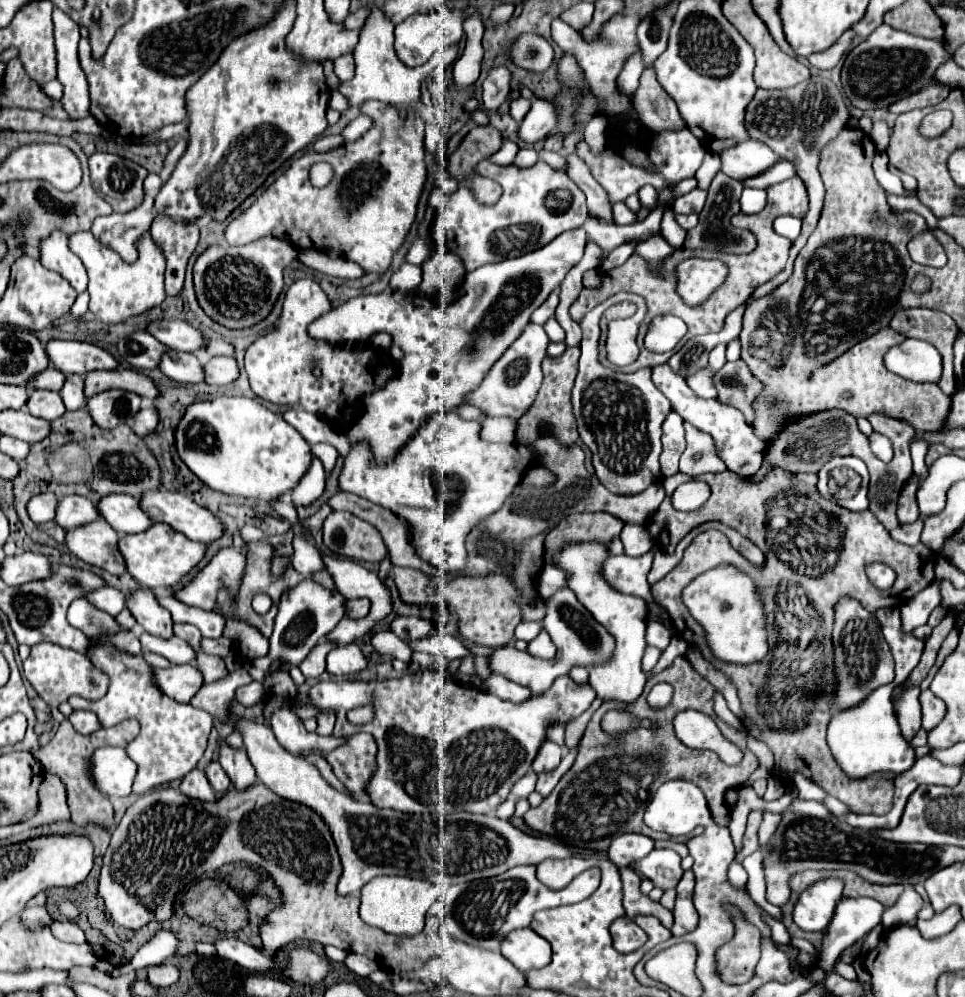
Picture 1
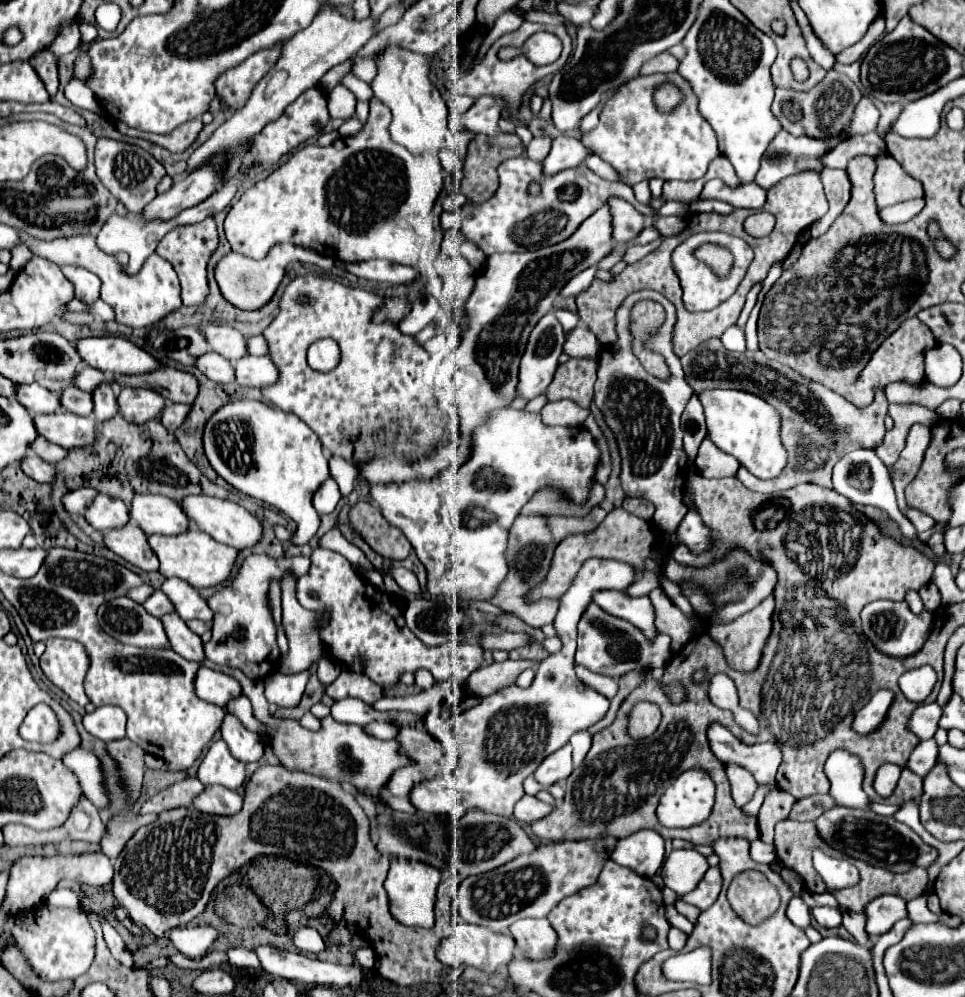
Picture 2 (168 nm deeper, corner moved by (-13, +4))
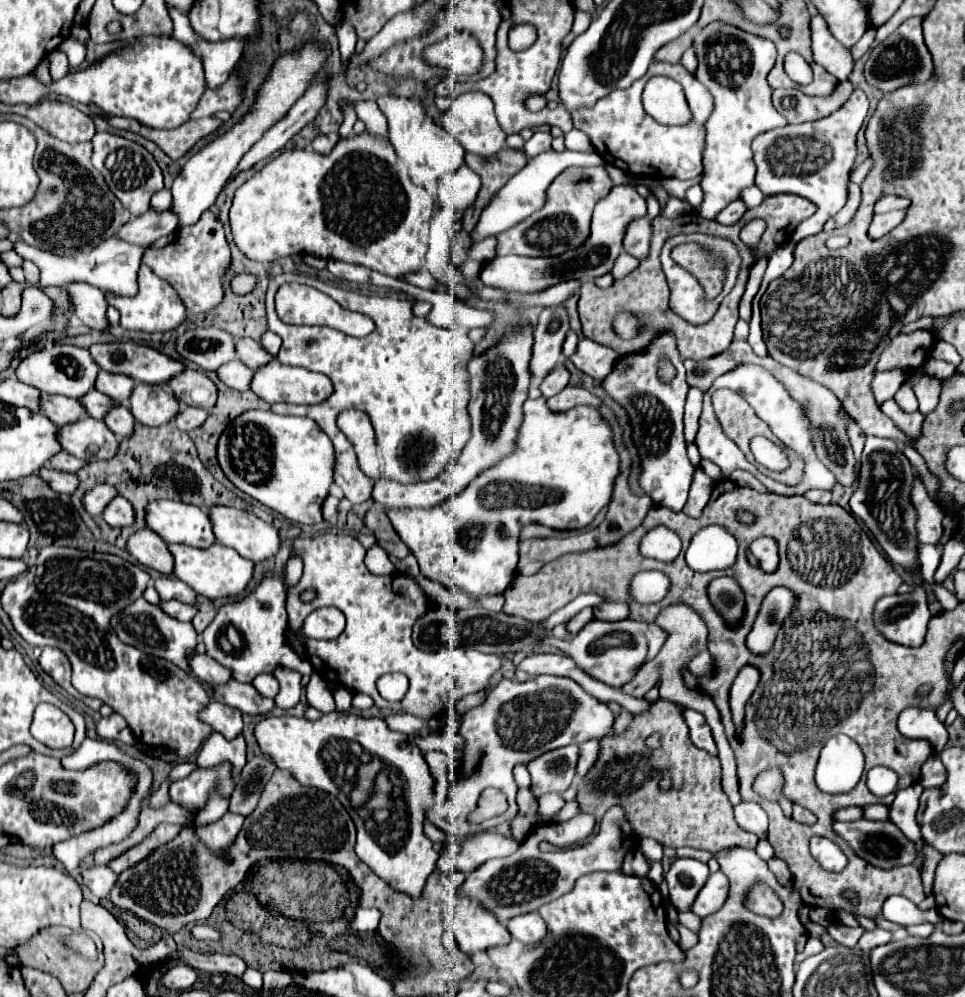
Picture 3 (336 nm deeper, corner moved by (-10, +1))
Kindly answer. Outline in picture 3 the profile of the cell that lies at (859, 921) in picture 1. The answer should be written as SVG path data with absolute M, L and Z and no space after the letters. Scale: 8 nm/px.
M893 895L887 897L881 909L881 915L897 925L917 925L917 923L937 923L941 919L941 915L935 909L929 911L919 911L915 903L911 903L909 899L901 897L901 895Z

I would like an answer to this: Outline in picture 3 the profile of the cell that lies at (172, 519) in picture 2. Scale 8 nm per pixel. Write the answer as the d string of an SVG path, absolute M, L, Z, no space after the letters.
M151 501L145 523L159 533L165 543L181 543L205 549L215 543L209 517L203 509L181 501Z

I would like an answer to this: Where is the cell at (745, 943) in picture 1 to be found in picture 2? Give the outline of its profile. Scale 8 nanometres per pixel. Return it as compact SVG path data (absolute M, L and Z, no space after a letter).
M748 870L732 880L728 888L728 900L740 918L744 918L748 924L756 924L764 920L768 912L776 910L780 894L762 872Z

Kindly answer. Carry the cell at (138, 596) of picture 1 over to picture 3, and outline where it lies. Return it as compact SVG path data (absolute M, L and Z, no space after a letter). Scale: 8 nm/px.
M193 651L193 659L189 657L189 669L193 675L197 675L205 683L227 683L231 679L231 671L223 669L217 661L213 661L207 653L199 655Z

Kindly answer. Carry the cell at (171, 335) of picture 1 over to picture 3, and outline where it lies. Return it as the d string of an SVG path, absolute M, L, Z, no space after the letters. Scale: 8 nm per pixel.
M247 337L237 339L235 349L237 349L237 359L243 361L249 369L257 369L259 365L265 365L265 363L269 363L273 359L267 351L261 349L261 345L257 341L247 339Z

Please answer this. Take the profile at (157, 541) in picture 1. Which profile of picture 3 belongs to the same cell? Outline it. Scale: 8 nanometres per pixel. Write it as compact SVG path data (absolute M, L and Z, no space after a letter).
M213 543L209 549L197 549L197 547L187 547L187 545L169 545L169 551L173 555L175 567L173 575L187 585L191 585L199 595L209 597L209 599L219 599L219 597L231 597L241 593L251 575L253 575L253 561L241 557L235 549L223 547L219 543Z

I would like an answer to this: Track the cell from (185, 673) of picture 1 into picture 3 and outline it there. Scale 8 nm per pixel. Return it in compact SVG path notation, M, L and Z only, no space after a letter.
M231 679L225 685L211 685L211 691L213 691L215 701L235 707L241 713L267 715L275 707L273 699L261 697L251 683L239 683L239 681Z

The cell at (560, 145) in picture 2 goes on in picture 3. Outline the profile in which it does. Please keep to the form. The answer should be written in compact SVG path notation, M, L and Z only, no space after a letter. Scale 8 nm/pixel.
M545 151L533 159L529 159L529 163L517 173L513 175L507 185L491 199L491 203L487 205L487 209L481 213L481 219L477 223L477 227L473 229L473 239L479 241L479 239L485 239L485 237L491 237L495 233L501 233L513 225L517 225L521 219L529 217L533 211L539 211L543 205L545 205L545 191L549 187L549 183L559 175L563 173L567 167L593 167L593 165L603 165L605 161L595 153L595 151Z

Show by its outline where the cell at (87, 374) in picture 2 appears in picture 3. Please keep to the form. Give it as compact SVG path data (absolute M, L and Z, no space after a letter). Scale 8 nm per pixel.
M99 371L95 389L105 393L107 397L113 397L113 401L125 405L129 395L131 395L133 385L135 385L135 381L129 379L127 375L115 375L115 373L107 373L107 371Z

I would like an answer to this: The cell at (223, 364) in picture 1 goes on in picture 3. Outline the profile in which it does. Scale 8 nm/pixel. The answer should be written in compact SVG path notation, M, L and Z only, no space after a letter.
M273 359L269 365L253 371L251 391L267 403L321 403L333 391L331 381L303 367L289 367Z

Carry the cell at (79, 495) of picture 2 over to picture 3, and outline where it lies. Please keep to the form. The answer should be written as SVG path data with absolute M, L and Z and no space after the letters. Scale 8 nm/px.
M97 485L97 487L93 487L91 491L87 491L87 493L83 495L83 507L85 507L85 511L87 511L89 515L97 517L97 515L103 513L105 505L107 505L115 495L117 495L117 491L115 491L111 485Z

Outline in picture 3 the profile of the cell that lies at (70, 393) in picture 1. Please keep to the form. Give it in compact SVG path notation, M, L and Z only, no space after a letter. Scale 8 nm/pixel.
M117 405L117 409L109 409L109 413L103 417L103 423L117 435L117 437L125 437L131 435L135 429L135 419L129 413L127 407Z

